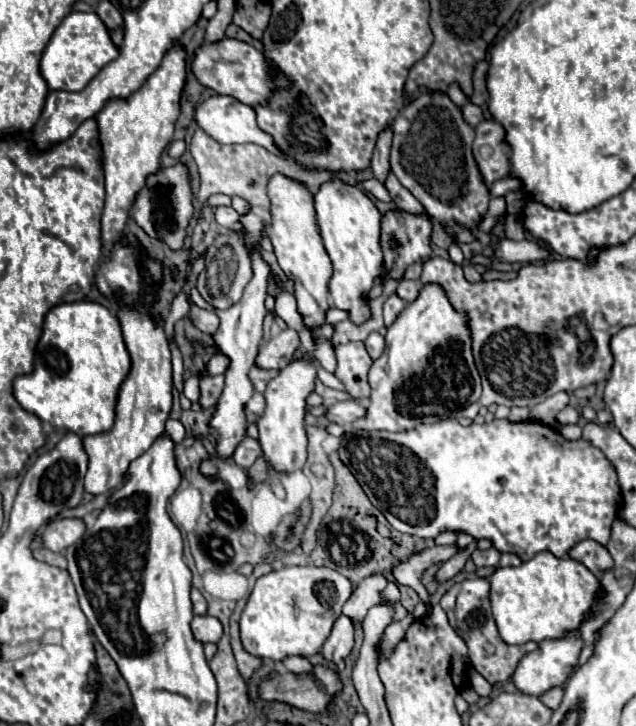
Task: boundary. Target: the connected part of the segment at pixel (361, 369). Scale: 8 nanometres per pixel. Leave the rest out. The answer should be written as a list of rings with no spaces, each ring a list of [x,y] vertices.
[[[350,341],[346,345],[338,345],[334,351],[336,351],[336,361],[338,361],[334,375],[338,377],[338,381],[342,381],[342,385],[354,399],[368,399],[370,385],[368,385],[366,375],[372,365],[372,359],[366,353],[364,343]]]

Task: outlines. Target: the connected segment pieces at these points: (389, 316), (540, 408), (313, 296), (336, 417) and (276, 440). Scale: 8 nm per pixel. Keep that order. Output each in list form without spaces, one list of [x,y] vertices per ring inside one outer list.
[[[394,293],[392,297],[388,297],[388,301],[384,303],[384,325],[386,327],[390,327],[394,321],[396,321],[396,317],[402,313],[402,309],[404,309],[404,301]]]
[[[556,393],[556,395],[548,397],[546,401],[542,401],[540,405],[532,407],[530,419],[538,421],[542,425],[552,425],[556,421],[558,411],[564,409],[566,405],[568,405],[568,393]]]
[[[276,173],[268,181],[268,197],[270,197],[270,211],[272,211],[268,233],[274,245],[274,253],[286,277],[290,277],[296,283],[296,303],[298,303],[298,311],[304,317],[304,325],[310,331],[316,331],[324,323],[324,313],[330,307],[328,279],[332,277],[332,263],[324,249],[322,235],[318,231],[312,193],[304,183],[290,179],[282,173]]]
[[[348,399],[348,401],[338,401],[338,403],[330,405],[330,407],[326,409],[326,415],[324,415],[324,417],[326,417],[328,421],[332,421],[332,423],[346,425],[346,423],[352,423],[352,421],[364,417],[364,413],[366,413],[366,409],[364,409],[358,401]]]
[[[306,353],[300,361],[292,361],[288,367],[280,371],[276,379],[272,379],[264,391],[266,397],[266,411],[258,421],[258,443],[262,447],[266,463],[278,473],[292,473],[300,471],[306,463],[306,429],[304,429],[304,409],[306,397],[314,391],[316,381],[316,365],[310,361]]]

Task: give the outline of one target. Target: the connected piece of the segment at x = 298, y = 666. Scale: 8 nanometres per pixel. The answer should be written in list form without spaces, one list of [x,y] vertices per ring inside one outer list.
[[[286,657],[286,659],[282,659],[282,665],[284,665],[284,669],[294,671],[294,673],[304,671],[304,669],[306,669],[306,673],[310,673],[310,671],[312,671],[310,661],[308,661],[308,659],[304,659],[304,657]]]

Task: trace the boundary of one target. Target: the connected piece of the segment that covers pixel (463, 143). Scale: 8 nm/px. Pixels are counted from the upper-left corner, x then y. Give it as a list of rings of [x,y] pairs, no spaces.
[[[424,93],[414,99],[394,119],[394,141],[390,153],[390,169],[398,181],[422,203],[426,213],[440,223],[458,243],[472,243],[472,229],[480,225],[488,213],[490,189],[472,157],[474,129],[462,119],[456,107],[444,93]]]

